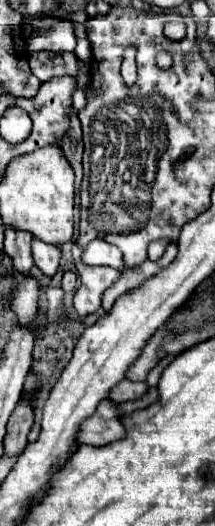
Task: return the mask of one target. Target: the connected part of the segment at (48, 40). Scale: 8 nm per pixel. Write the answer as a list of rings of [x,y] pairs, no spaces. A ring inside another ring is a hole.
[[[40,20],[38,28],[32,38],[26,40],[30,52],[72,52],[76,46],[76,36],[74,36],[74,24],[68,20],[62,20],[56,30],[48,32],[48,20]]]

